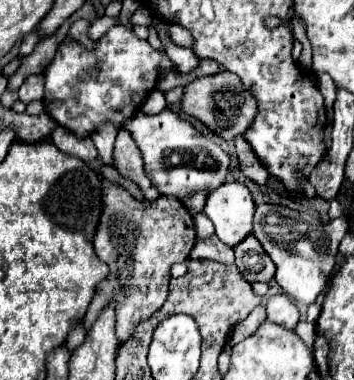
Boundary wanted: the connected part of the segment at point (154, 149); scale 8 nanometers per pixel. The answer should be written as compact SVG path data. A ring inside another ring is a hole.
M169 107L159 115L139 113L137 117L133 117L133 121L125 121L123 129L127 129L137 143L143 155L145 173L159 193L183 199L187 193L193 193L197 189L207 187L209 191L213 191L223 185L229 171L229 155L221 147L217 147L211 137L201 135L193 125L189 125Z

